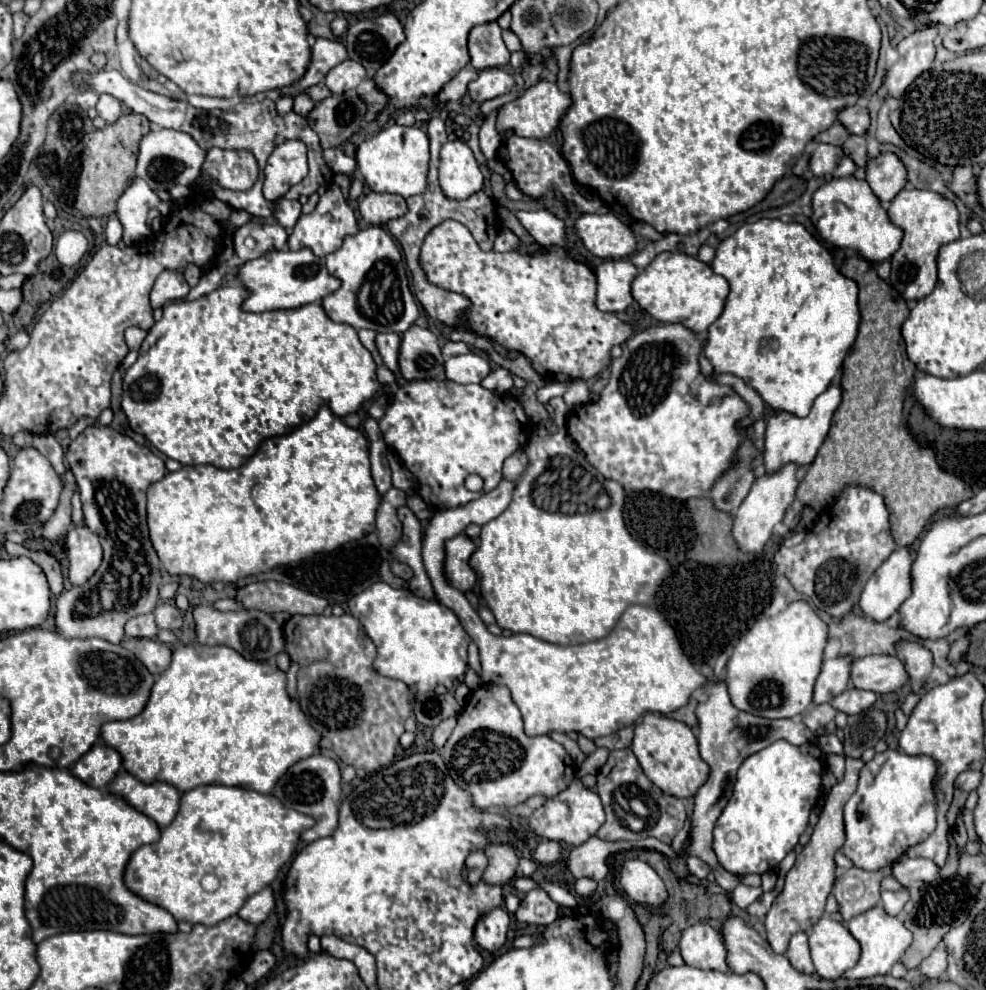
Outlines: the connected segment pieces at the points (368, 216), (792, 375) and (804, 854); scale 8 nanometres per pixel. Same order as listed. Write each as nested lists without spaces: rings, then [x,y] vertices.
[[[370,192],[360,200],[360,214],[368,224],[384,226],[392,218],[400,218],[408,212],[406,200],[398,194]]]
[[[766,218],[744,224],[722,240],[716,248],[712,270],[730,284],[724,312],[710,324],[702,348],[704,356],[712,362],[714,374],[734,374],[752,386],[766,404],[766,416],[770,412],[808,416],[816,396],[830,386],[830,380],[838,374],[844,356],[854,344],[860,322],[858,286],[836,270],[830,252],[802,224],[784,224]]]
[[[846,758],[844,780],[838,782],[832,788],[832,794],[828,794],[826,804],[824,804],[824,808],[820,812],[820,820],[814,826],[808,844],[804,844],[804,848],[798,854],[792,870],[786,876],[786,884],[784,884],[782,892],[776,896],[770,912],[766,914],[766,920],[764,920],[766,936],[768,936],[768,944],[772,946],[772,950],[776,954],[786,954],[788,938],[794,936],[796,932],[806,932],[824,914],[826,898],[828,898],[828,894],[832,890],[832,884],[834,884],[834,866],[836,866],[834,864],[834,854],[836,854],[836,850],[842,848],[842,844],[846,840],[842,810],[844,810],[846,800],[854,794],[854,790],[858,786],[858,772],[860,772],[862,766],[864,766],[862,760]]]

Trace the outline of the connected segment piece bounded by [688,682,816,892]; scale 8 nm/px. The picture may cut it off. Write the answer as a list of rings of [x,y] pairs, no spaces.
[[[708,682],[706,684],[706,692],[708,692],[708,700],[698,704],[698,720],[700,720],[700,736],[698,736],[698,744],[700,744],[700,756],[702,760],[710,766],[710,774],[706,784],[698,790],[696,794],[696,806],[694,806],[694,814],[692,814],[692,830],[690,830],[690,848],[688,854],[690,856],[698,856],[702,858],[706,864],[712,866],[712,870],[716,872],[716,882],[726,890],[732,892],[738,884],[738,878],[730,872],[726,872],[712,850],[712,830],[714,824],[718,820],[718,816],[722,814],[724,806],[728,804],[730,796],[732,796],[732,788],[734,788],[734,780],[736,780],[736,770],[740,768],[740,764],[746,760],[746,756],[752,756],[754,752],[770,746],[776,740],[788,740],[790,744],[798,746],[798,744],[808,744],[808,742],[816,742],[816,734],[812,734],[802,722],[798,720],[768,720],[762,716],[754,716],[754,714],[746,714],[738,708],[732,706],[726,684],[724,682]]]

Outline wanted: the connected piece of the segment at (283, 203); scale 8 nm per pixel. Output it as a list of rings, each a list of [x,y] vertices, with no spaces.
[[[278,198],[276,200],[276,210],[274,210],[274,218],[278,220],[278,224],[282,224],[288,232],[292,232],[296,220],[300,218],[300,202],[298,200],[286,200],[286,198]]]

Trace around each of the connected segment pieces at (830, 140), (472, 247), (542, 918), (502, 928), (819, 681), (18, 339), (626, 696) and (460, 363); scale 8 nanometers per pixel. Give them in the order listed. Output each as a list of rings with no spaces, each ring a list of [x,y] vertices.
[[[836,122],[836,124],[832,124],[826,132],[818,134],[814,140],[816,140],[816,142],[822,142],[822,144],[838,144],[838,146],[842,146],[844,140],[846,140],[846,136],[850,136],[848,130],[846,130],[840,122]]]
[[[444,220],[442,224],[434,226],[434,228],[428,232],[428,236],[426,236],[424,244],[422,244],[422,250],[420,250],[420,264],[422,264],[422,268],[426,270],[426,276],[428,276],[428,280],[430,280],[432,284],[436,284],[436,286],[440,286],[440,288],[444,288],[444,290],[450,290],[450,292],[458,292],[458,294],[466,296],[466,298],[472,302],[472,306],[466,308],[464,316],[460,316],[458,326],[464,326],[464,322],[466,322],[468,330],[472,330],[474,334],[492,338],[492,340],[496,340],[500,346],[504,346],[506,350],[516,350],[516,352],[524,354],[524,356],[532,362],[532,368],[534,368],[546,382],[564,382],[564,380],[572,380],[572,378],[582,378],[582,380],[596,378],[602,370],[606,370],[606,368],[610,366],[610,362],[612,362],[612,356],[610,356],[612,346],[624,344],[624,342],[632,336],[632,332],[634,332],[634,328],[632,328],[630,324],[620,322],[620,320],[616,318],[616,314],[600,312],[600,310],[594,306],[594,300],[596,300],[596,276],[594,276],[594,272],[592,272],[586,264],[572,260],[562,248],[556,248],[556,246],[546,248],[544,252],[538,252],[538,254],[520,254],[520,252],[504,252],[504,254],[500,254],[500,252],[494,252],[494,250],[484,252],[484,250],[480,250],[480,246],[476,244],[476,240],[472,238],[470,230],[468,230],[464,224],[460,224],[460,222],[456,222],[456,220]]]
[[[536,888],[524,896],[514,916],[518,922],[524,922],[524,924],[548,926],[558,918],[558,904],[552,902],[544,890]]]
[[[502,908],[486,912],[474,926],[474,940],[480,948],[496,952],[506,942],[506,932],[510,926],[510,916]]]
[[[850,656],[826,660],[822,664],[822,672],[818,674],[814,684],[814,704],[830,702],[834,696],[846,690],[850,682],[850,664],[852,664]]]
[[[20,330],[20,332],[16,332],[16,334],[8,340],[8,350],[10,350],[10,352],[22,350],[22,348],[26,348],[26,344],[28,344],[28,334],[26,334],[24,330]]]
[[[504,478],[494,490],[482,494],[478,500],[460,508],[436,512],[422,540],[424,566],[438,600],[458,616],[462,628],[480,648],[482,680],[510,690],[512,702],[522,712],[526,736],[576,732],[594,740],[632,726],[644,712],[670,714],[682,708],[706,678],[690,664],[674,628],[654,608],[630,606],[608,636],[578,646],[558,646],[530,634],[492,636],[466,596],[446,582],[442,572],[444,542],[450,536],[462,534],[462,528],[468,524],[482,526],[500,516],[512,500],[514,486],[516,482]]]
[[[472,352],[454,356],[446,362],[446,378],[456,384],[482,382],[488,374],[490,374],[490,362]]]

